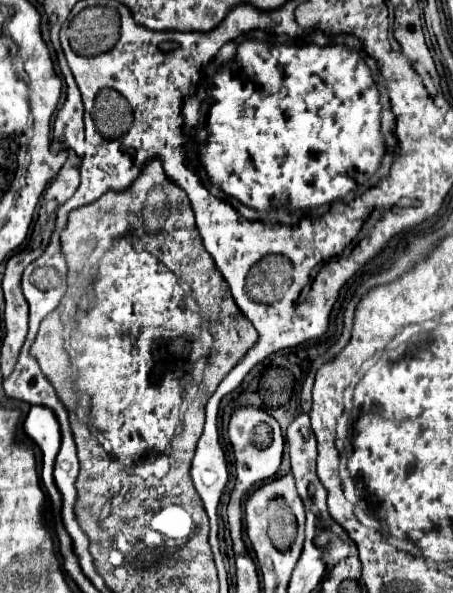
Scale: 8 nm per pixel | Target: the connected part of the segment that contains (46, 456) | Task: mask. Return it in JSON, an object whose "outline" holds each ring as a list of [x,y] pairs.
{"outline":[[[33,405],[25,417],[23,429],[43,451],[41,477],[49,493],[49,499],[61,501],[61,493],[57,491],[57,485],[53,483],[53,463],[55,463],[57,451],[61,449],[61,429],[59,429],[57,417],[53,415],[53,411],[49,411],[49,407]]]}

